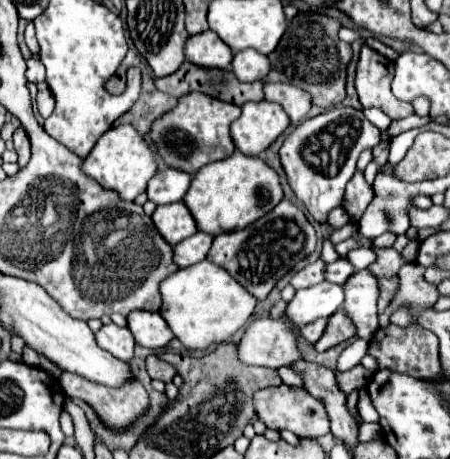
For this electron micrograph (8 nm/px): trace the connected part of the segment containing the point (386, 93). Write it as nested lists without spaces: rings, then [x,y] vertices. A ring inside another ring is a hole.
[[[362,45],[360,61],[356,69],[356,91],[364,107],[378,107],[390,119],[402,119],[412,115],[412,105],[398,101],[390,85],[394,76],[394,62],[382,57],[378,51]]]

